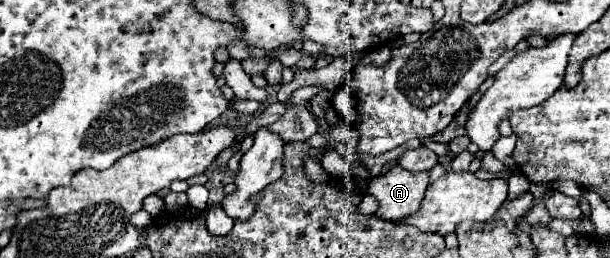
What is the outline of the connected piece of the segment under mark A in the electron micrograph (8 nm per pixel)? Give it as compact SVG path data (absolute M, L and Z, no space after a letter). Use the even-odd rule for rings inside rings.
M401 166L389 168L385 174L369 182L369 192L377 196L377 216L389 222L403 222L409 214L419 210L427 188L427 172L413 174Z

